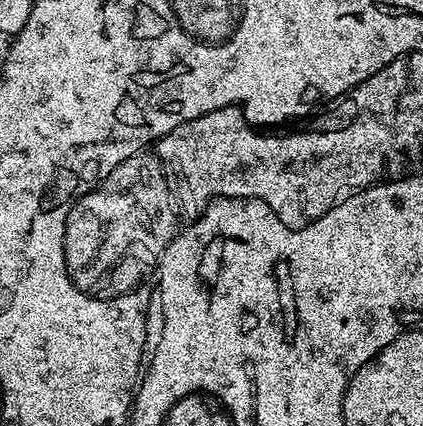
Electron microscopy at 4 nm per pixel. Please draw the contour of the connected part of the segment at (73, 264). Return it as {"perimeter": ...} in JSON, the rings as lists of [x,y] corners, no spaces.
{"perimeter":[[[174,130],[160,134],[158,140],[138,144],[130,156],[122,156],[118,164],[101,172],[86,192],[78,192],[78,196],[69,200],[62,216],[62,272],[66,272],[66,281],[78,296],[86,296],[86,300],[94,300],[94,304],[115,304],[137,298],[154,284],[170,248],[174,248],[190,228],[198,228],[214,204],[254,200],[254,204],[262,204],[286,232],[310,232],[314,224],[320,223],[322,216],[306,216],[306,220],[298,220],[298,224],[286,224],[286,220],[278,216],[278,208],[274,208],[266,196],[254,196],[254,192],[210,192],[198,208],[190,208],[186,196],[182,196],[182,188],[174,184],[166,160],[162,160],[162,144],[166,144],[170,136],[174,136]]]}

